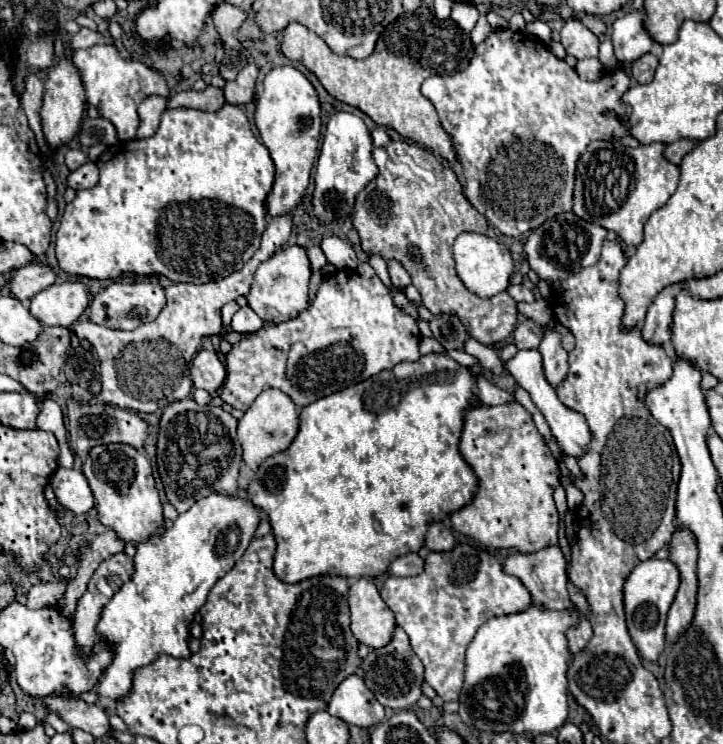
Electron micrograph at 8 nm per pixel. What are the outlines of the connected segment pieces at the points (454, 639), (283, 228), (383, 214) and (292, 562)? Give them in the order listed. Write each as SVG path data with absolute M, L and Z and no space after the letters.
M456 544L448 552L430 552L422 574L412 578L388 576L380 594L394 612L396 624L408 634L414 654L422 660L424 680L444 702L458 700L464 684L464 652L476 628L492 616L520 612L532 604L518 578L504 574L502 564L492 554L470 544Z
M278 216L272 218L262 234L260 250L244 264L242 270L232 272L224 280L208 282L208 284L172 284L166 288L166 306L158 314L158 318L150 324L142 324L140 328L132 332L124 330L112 330L98 326L94 322L82 320L74 326L74 332L78 338L86 338L98 358L100 358L100 376L102 376L102 390L100 394L92 396L86 404L110 404L116 408L124 410L134 410L140 414L150 414L160 410L162 404L166 402L176 402L182 400L190 394L192 390L192 380L188 374L188 366L198 352L198 346L202 338L220 334L222 330L222 318L220 318L220 308L236 300L238 296L246 296L250 290L252 276L256 268L266 262L276 250L280 250L292 228L292 216Z
M404 140L374 148L378 176L358 192L352 208L352 224L358 230L360 246L368 256L400 260L410 274L412 284L420 290L424 306L434 314L456 314L468 334L484 346L508 338L516 326L516 300L508 292L492 298L478 298L468 292L454 270L452 244L462 232L486 234L486 220L462 194L454 170L442 164L428 148Z
M432 352L428 356L420 356L418 362L402 362L398 366L394 366L392 370L384 370L384 372L372 376L370 380L364 380L364 382L354 384L346 390L324 396L324 398L312 402L310 406L302 408L298 434L292 440L292 444L284 452L278 452L274 456L270 456L268 460L264 460L264 464L260 464L252 482L246 488L248 500L252 504L256 504L256 508L266 512L270 518L272 534L276 538L274 572L276 572L278 580L284 580L286 584L296 584L296 582L308 580L312 576L342 576L342 578L368 576L368 578L376 578L382 572L386 572L388 566L398 556L408 554L408 552L418 552L424 544L424 538L426 538L430 524L440 522L444 516L466 506L472 500L478 484L476 484L474 472L470 470L470 466L464 462L464 458L458 452L458 442L460 442L460 432L464 426L464 410L466 410L468 402L474 398L474 394L472 394L474 384L476 384L476 380L472 378L472 374L468 372L466 366L460 366L458 362L454 362L448 356Z

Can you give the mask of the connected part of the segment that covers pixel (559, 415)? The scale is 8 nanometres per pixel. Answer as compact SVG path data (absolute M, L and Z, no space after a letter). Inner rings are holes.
M532 348L532 350L518 350L516 356L506 362L506 368L508 368L508 372L514 376L514 380L516 380L524 390L528 390L528 394L532 396L536 408L544 414L544 418L546 418L546 422L548 422L548 426L550 426L554 438L558 440L562 452L566 452L566 454L570 454L570 456L580 456L580 454L584 454L586 448L588 448L588 442L590 442L588 424L586 424L586 420L584 420L582 414L578 414L578 412L566 408L566 406L558 400L554 388L546 382L544 370L542 370L542 356L540 356L540 352L538 352L536 348Z

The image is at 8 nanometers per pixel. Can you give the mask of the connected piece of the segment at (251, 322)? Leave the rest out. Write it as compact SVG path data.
M250 306L240 308L240 310L232 316L232 324L230 324L230 328L232 328L234 332L240 332L240 334L258 332L262 326L264 326L264 322L256 316L256 312L254 312Z

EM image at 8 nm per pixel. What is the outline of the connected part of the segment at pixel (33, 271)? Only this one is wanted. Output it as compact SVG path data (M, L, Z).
M30 262L24 268L16 268L12 270L12 276L6 278L6 288L10 290L10 294L24 302L34 298L38 292L42 292L44 288L52 286L56 282L56 274L52 272L52 268L44 262Z

